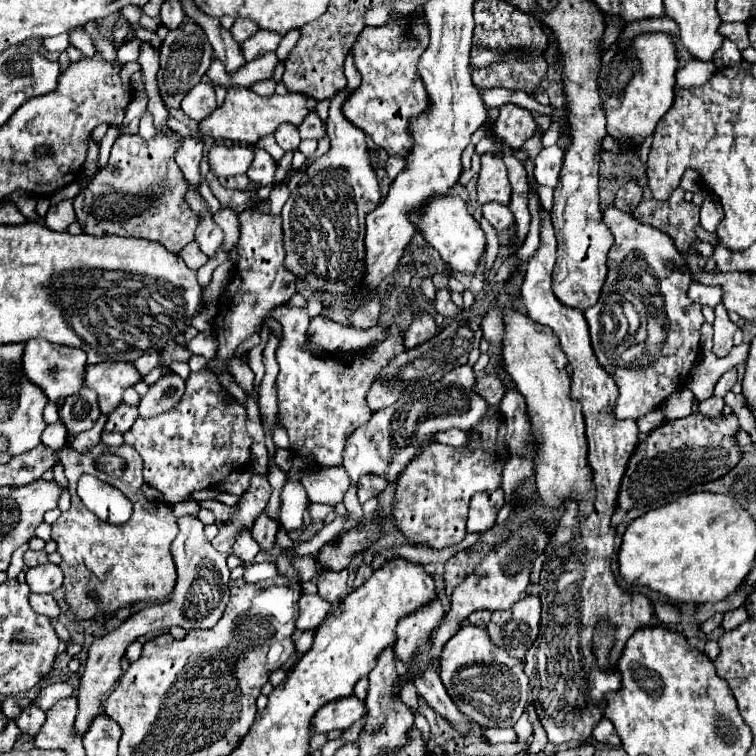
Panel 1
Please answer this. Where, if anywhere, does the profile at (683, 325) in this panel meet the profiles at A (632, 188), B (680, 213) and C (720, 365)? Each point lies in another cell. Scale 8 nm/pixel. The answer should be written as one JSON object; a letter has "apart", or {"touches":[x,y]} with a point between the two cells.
{"A":{"touches":[622,210]},"B":{"touches":[659,230]},"C":{"touches":[691,367]}}

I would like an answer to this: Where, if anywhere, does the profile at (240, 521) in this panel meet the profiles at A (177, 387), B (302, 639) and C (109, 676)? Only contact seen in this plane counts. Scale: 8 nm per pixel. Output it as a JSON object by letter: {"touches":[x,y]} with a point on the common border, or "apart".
{"A":"apart","B":"apart","C":{"touches":[217,549]}}

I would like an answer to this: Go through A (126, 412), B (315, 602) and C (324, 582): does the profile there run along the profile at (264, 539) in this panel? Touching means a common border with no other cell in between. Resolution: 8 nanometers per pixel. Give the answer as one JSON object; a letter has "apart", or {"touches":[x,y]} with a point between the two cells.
{"A":"apart","B":"apart","C":"apart"}

